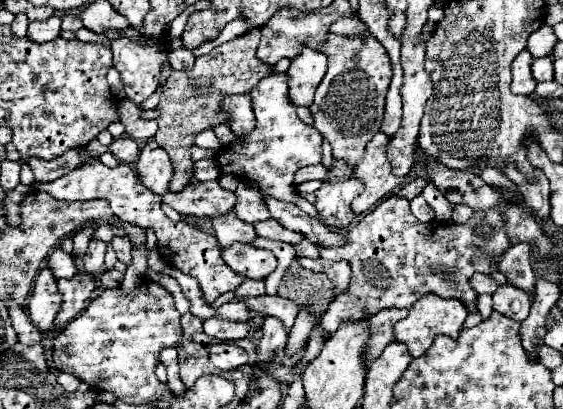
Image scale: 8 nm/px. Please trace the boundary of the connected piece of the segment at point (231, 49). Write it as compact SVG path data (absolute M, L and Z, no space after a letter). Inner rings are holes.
M253 28L247 34L211 50L207 56L199 56L193 70L173 72L171 78L167 80L165 92L163 92L161 102L159 102L159 108L163 110L163 114L157 118L159 130L155 134L155 140L157 140L157 144L161 144L161 148L165 148L169 152L169 156L173 160L175 176L173 176L171 186L169 186L173 192L187 186L185 180L189 180L189 170L193 168L193 160L191 160L189 150L195 142L195 136L201 130L207 130L211 126L225 122L225 116L221 116L221 106L219 106L221 96L223 94L251 92L259 84L259 80L273 74L275 68L261 62L255 54L259 38L261 38L259 28ZM193 82L197 82L201 86L201 90L193 90L191 88Z

